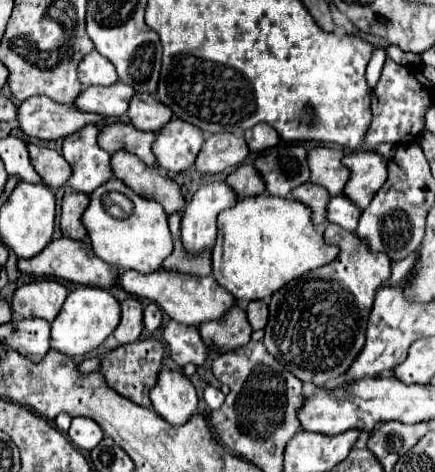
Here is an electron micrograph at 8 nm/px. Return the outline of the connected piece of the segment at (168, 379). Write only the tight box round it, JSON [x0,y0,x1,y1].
[151,370,197,426]

